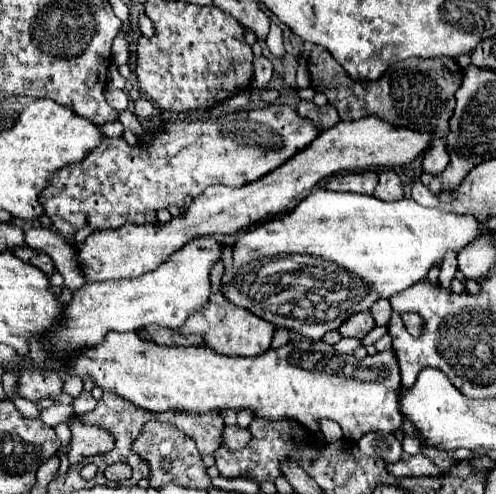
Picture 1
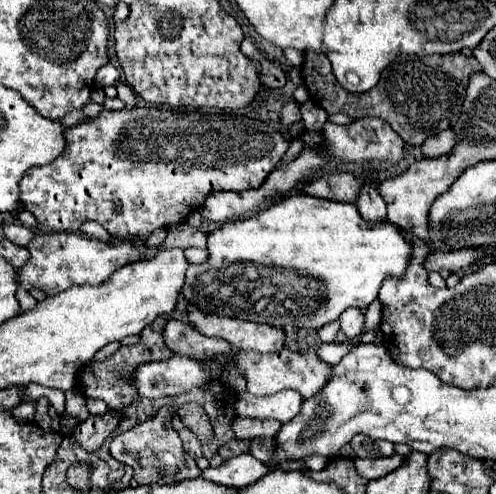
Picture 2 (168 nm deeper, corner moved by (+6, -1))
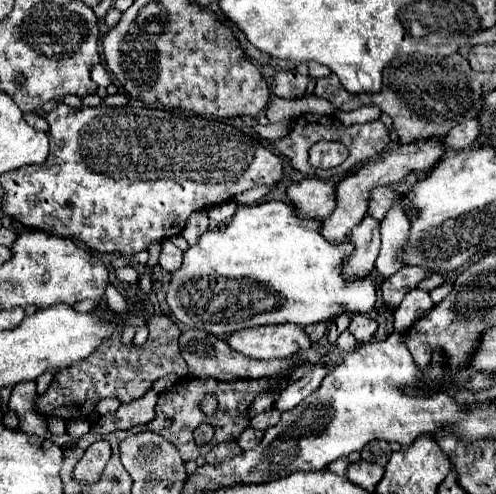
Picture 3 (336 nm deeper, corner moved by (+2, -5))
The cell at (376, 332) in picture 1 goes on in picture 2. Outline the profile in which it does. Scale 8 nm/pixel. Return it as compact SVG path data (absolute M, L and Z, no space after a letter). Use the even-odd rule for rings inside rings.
M330 342L330 344L320 344L318 346L318 356L328 362L328 364L338 364L350 350L354 348L352 342Z

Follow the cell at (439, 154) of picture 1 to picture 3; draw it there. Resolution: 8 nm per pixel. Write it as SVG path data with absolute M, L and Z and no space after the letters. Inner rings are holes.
M472 118L468 122L462 122L460 126L454 126L444 138L444 142L454 150L462 150L472 146L478 140L478 136L480 136L480 122L478 118Z

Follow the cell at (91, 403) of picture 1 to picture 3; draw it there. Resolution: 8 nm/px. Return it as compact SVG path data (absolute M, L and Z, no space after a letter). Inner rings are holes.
M106 398L106 400L100 400L100 402L98 402L96 410L98 410L98 414L104 416L104 414L112 414L112 412L116 412L118 406L120 406L120 402L118 402L116 398Z

